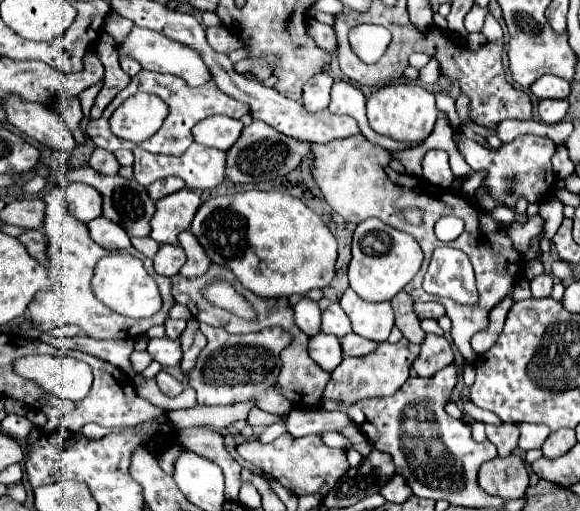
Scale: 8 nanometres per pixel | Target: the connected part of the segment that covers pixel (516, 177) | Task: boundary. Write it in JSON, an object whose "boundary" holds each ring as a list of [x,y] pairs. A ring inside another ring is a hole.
{"boundary":[[[463,134],[458,136],[455,143],[472,169],[489,171],[483,185],[489,187],[489,191],[495,199],[517,201],[517,197],[525,195],[527,201],[531,201],[531,203],[543,201],[543,199],[547,199],[549,187],[553,189],[553,185],[555,185],[555,173],[551,169],[551,157],[555,153],[555,143],[551,139],[537,137],[537,135],[519,135],[511,143],[505,143],[501,149],[495,149],[495,151],[485,149],[483,145],[468,139]]]}

